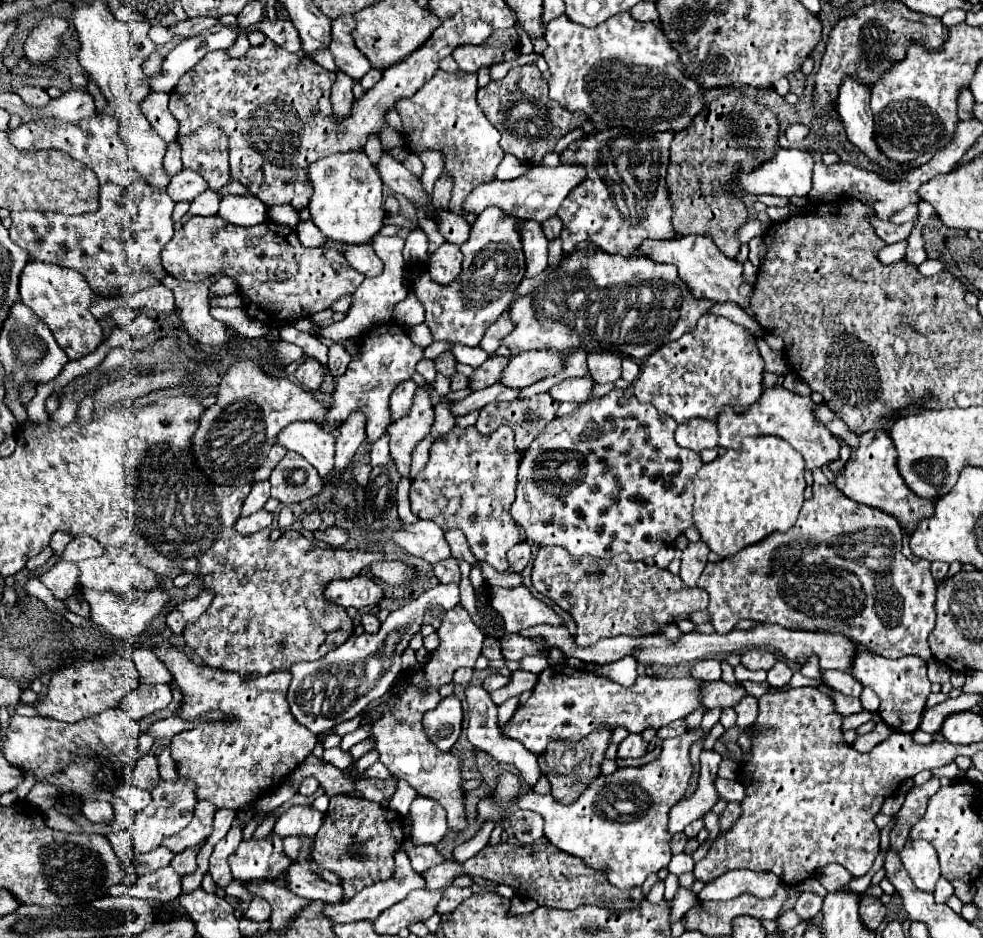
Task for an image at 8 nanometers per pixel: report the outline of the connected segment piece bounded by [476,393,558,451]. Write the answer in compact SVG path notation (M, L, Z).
M548 393L536 395L532 399L494 401L486 405L486 409L482 409L476 427L484 435L488 435L490 423L494 427L508 423L516 433L518 449L524 451L530 447L534 437L542 433L546 423L550 423L556 417L556 409L558 409L558 401L554 401Z

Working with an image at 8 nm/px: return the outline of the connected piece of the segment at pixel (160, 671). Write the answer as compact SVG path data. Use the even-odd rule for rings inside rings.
M136 651L134 653L134 661L136 661L140 683L155 685L172 681L170 671L166 669L166 665L162 661L158 661L154 657L154 653L150 653L150 651Z

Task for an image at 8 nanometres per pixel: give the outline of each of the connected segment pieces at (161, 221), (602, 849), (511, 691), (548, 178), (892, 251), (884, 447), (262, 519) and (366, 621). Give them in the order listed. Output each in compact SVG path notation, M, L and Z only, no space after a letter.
M96 111L90 119L68 123L68 121L30 121L22 123L18 129L8 131L10 143L20 151L42 151L42 149L60 149L68 153L72 159L82 161L88 165L98 181L100 181L100 205L96 213L82 213L82 215L64 215L64 213L40 213L40 211L14 211L12 227L10 227L10 239L26 249L32 259L44 261L44 263L56 263L62 267L76 269L86 277L90 287L100 297L128 297L140 289L146 289L150 285L160 283L160 279L166 275L160 251L166 247L166 243L174 235L174 223L172 223L172 211L174 201L172 197L160 189L160 193L144 179L138 171L130 165L130 151L122 137L118 135L118 121L106 113Z
M702 729L690 733L686 731L680 737L662 741L662 755L652 763L640 767L618 767L612 775L598 775L584 789L584 793L570 805L556 801L552 795L538 795L534 791L522 793L518 799L520 809L532 809L544 817L544 837L556 845L558 849L582 857L586 865L594 869L604 869L608 873L608 881L618 889L630 889L634 885L642 885L650 873L658 873L662 867L670 863L670 833L668 833L668 811L674 803L680 801L684 791L688 789L688 781L692 775L692 761L688 749L692 743L700 741Z
M514 671L512 677L510 677L510 683L498 691L492 691L490 697L496 705L502 705L506 699L510 697L516 697L516 695L522 695L524 691L532 691L534 685L538 681L538 675L536 673L530 673L530 671Z
M560 163L556 167L548 165L534 165L526 175L512 179L512 181L490 181L474 189L464 201L466 211L482 213L486 207L494 205L500 207L504 213L514 215L518 219L534 219L538 223L544 223L552 215L556 215L560 203L564 197L582 181L586 179L586 167L580 163Z
M901 241L887 245L878 253L878 259L886 265L902 260L905 256L907 244L907 241Z
M882 429L866 431L866 433L860 435L858 447L852 449L850 459L838 471L836 489L846 493L846 497L850 497L858 503L866 503L866 505L878 507L878 509L888 509L888 513L894 513L894 517L900 521L900 525L904 525L910 533L914 531L918 521L922 517L930 517L930 513L934 509L932 501L928 501L928 499L924 501L922 497L912 493L906 487L906 483L902 481L902 477L898 475L896 447L894 447L892 439L888 437L888 433L882 431Z
M258 511L258 513L254 513L254 515L250 515L250 517L240 517L238 521L236 521L236 525L234 525L234 529L238 531L238 533L242 533L242 535L252 535L252 533L256 533L256 531L260 531L260 529L266 529L266 527L270 527L270 523L272 523L272 513L268 513L268 511Z
M364 613L364 615L360 617L360 623L362 623L362 627L364 627L368 633L376 633L376 631L380 629L380 621L378 621L378 617L372 615L372 613Z

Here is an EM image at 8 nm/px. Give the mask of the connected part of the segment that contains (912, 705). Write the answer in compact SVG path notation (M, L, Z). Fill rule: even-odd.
M856 645L850 675L858 679L862 685L874 689L874 693L880 697L878 711L888 727L904 733L912 733L918 727L918 721L922 717L922 709L926 707L926 699L930 695L930 685L932 685L926 675L926 663L920 657L908 655L902 659L884 659L864 649L862 645Z

